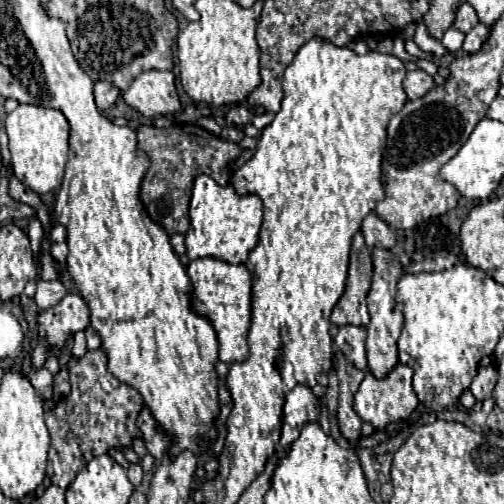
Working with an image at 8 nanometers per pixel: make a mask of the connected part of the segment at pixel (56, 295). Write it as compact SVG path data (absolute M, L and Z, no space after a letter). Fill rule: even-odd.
M37 279L37 291L35 291L35 303L39 309L49 309L53 305L57 305L63 295L65 295L65 287L61 281L43 281L43 279Z

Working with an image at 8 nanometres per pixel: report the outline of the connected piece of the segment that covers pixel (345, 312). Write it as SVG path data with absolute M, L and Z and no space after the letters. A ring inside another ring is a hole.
M355 233L353 245L351 245L351 259L349 259L349 273L347 273L347 285L333 307L331 323L337 327L341 325L355 325L366 327L370 322L366 297L371 287L373 277L373 263L371 263L371 251L367 249L363 235Z

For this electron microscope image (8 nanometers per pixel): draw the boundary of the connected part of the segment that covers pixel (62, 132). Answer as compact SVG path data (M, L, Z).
M19 105L5 119L9 135L9 151L15 177L35 193L49 193L61 185L67 163L67 137L69 123L59 109L39 105Z

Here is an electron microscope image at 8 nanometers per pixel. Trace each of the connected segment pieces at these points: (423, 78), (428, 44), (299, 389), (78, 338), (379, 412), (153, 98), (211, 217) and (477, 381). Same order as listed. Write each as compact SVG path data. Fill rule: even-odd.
M409 71L405 81L403 81L403 87L405 87L405 93L409 99L419 99L423 95L427 95L433 87L435 87L435 81L431 75L427 75L425 71Z
M419 23L419 25L417 25L415 35L413 35L413 41L415 41L423 51L433 53L435 57L441 57L441 55L447 55L447 53L449 53L449 51L443 47L443 43L441 43L441 41L433 39L433 37L427 33L427 29L425 29L425 25L423 25L423 23Z
M295 385L289 393L285 393L283 403L283 429L281 429L281 445L287 447L295 437L299 437L299 429L303 429L303 421L319 419L319 399L311 393L307 385Z
M79 331L79 333L75 333L75 337L73 337L73 357L75 357L75 359L81 359L85 353L87 353L85 333Z
M397 363L383 379L373 377L373 373L367 371L365 379L359 385L359 391L355 393L355 403L353 403L355 413L361 417L361 421L371 423L375 429L385 429L393 421L407 419L419 403L413 387L411 387L411 377L413 377L413 369L403 363Z
M143 71L123 93L123 99L149 119L181 109L175 75L171 71Z
M199 175L193 185L191 207L189 207L191 227L185 233L187 257L215 257L231 265L247 261L249 251L259 241L259 229L263 221L263 203L257 195L239 195L233 185L217 185L209 175Z
M487 365L487 367L481 367L479 373L475 375L473 383L471 383L471 393L475 395L477 401L483 401L485 397L491 395L495 383L499 379L499 373L497 373L497 367L495 365Z

